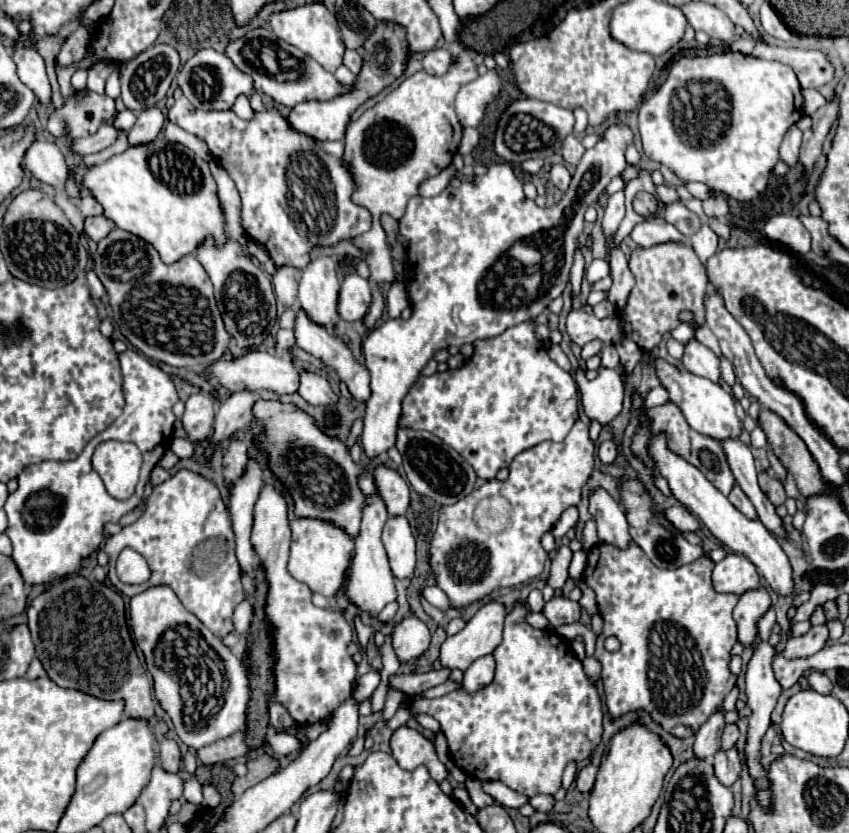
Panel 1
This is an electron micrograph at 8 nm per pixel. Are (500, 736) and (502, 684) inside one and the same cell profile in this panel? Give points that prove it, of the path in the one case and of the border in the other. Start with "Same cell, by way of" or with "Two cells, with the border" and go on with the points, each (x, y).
Same cell, by way of (499, 735)

